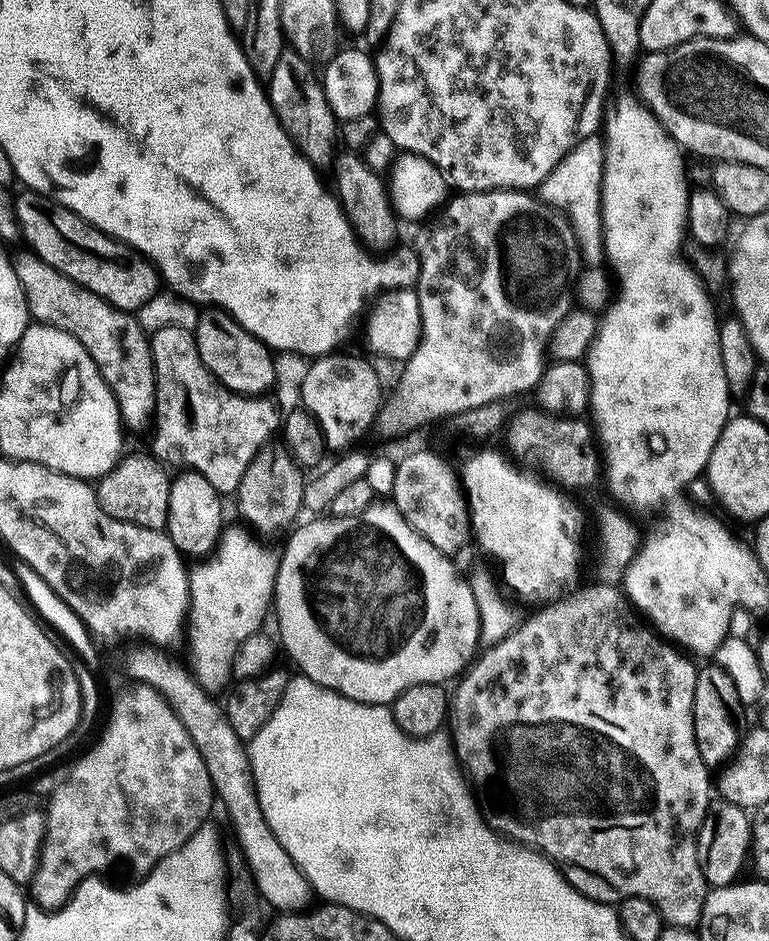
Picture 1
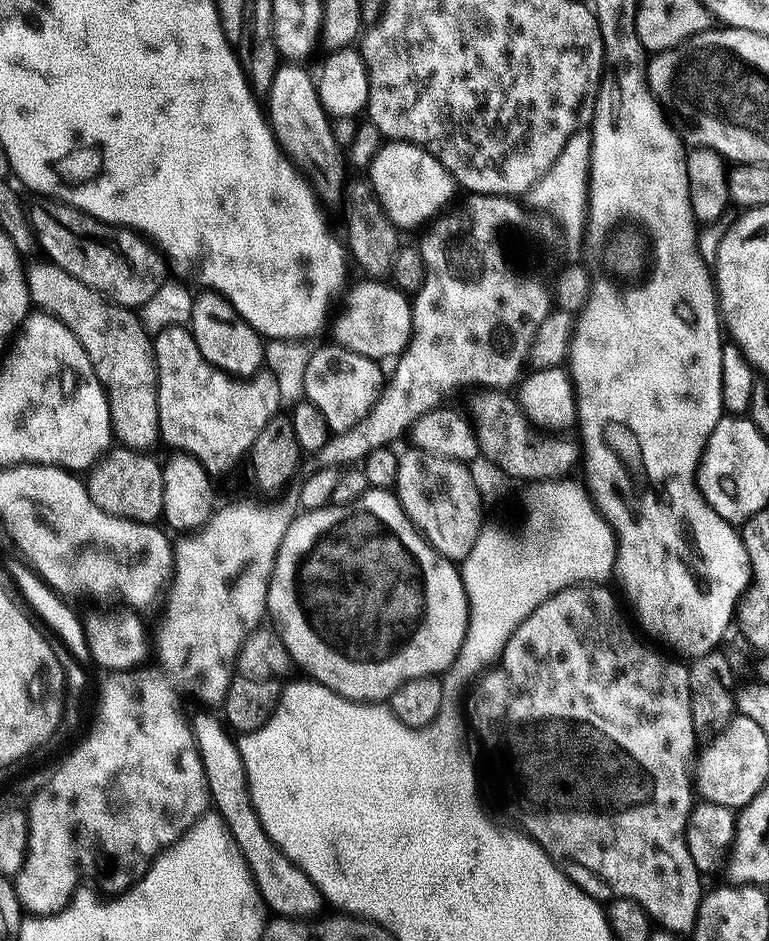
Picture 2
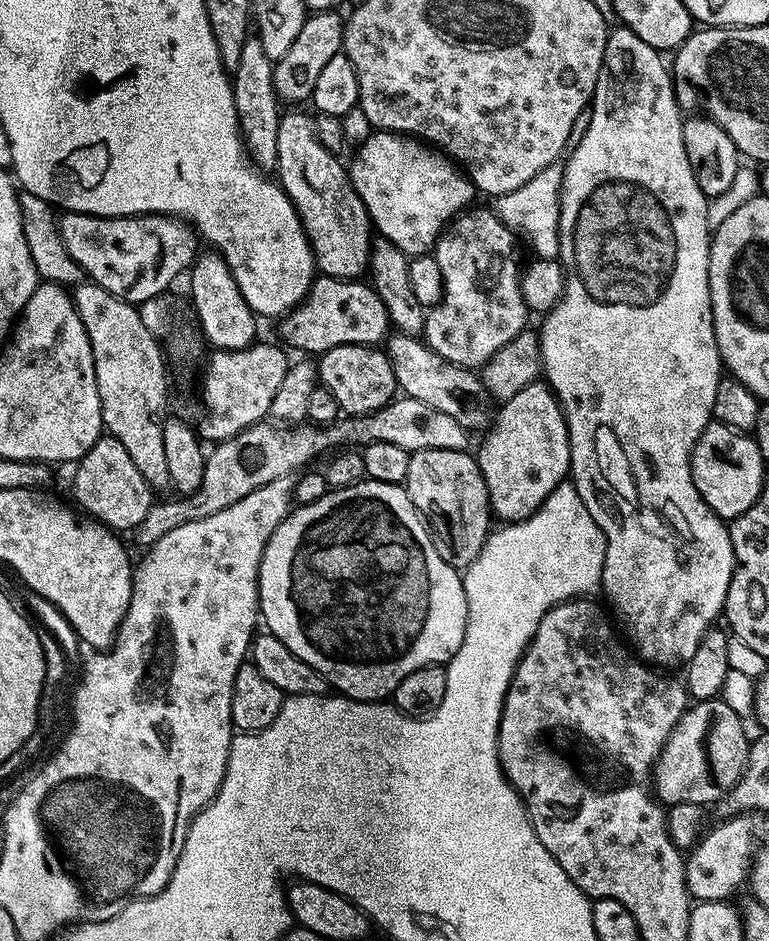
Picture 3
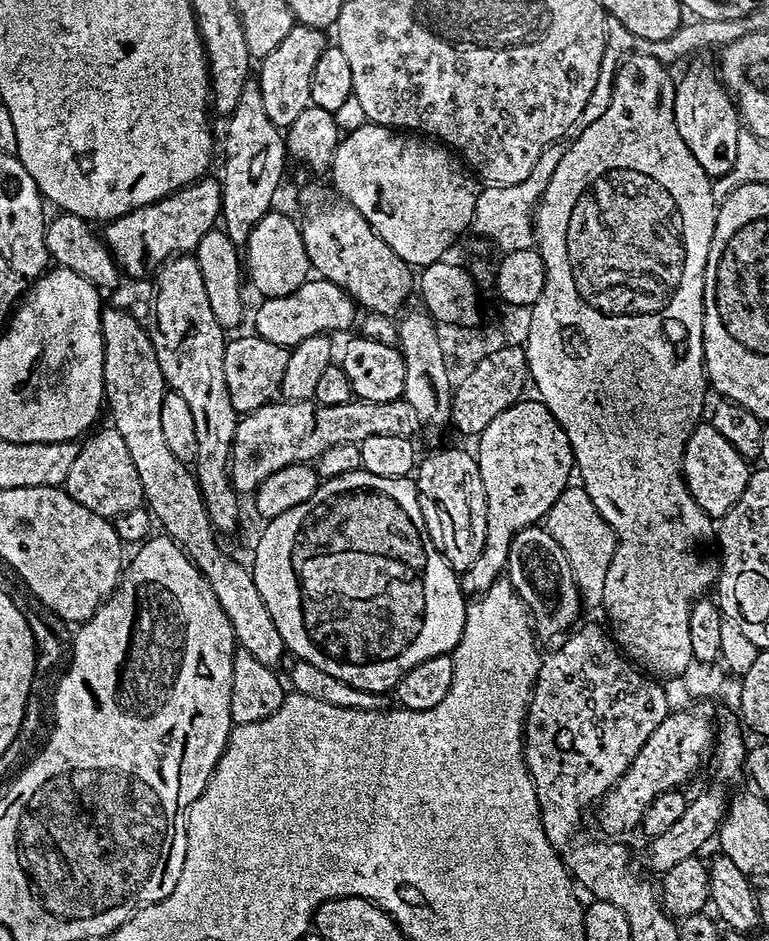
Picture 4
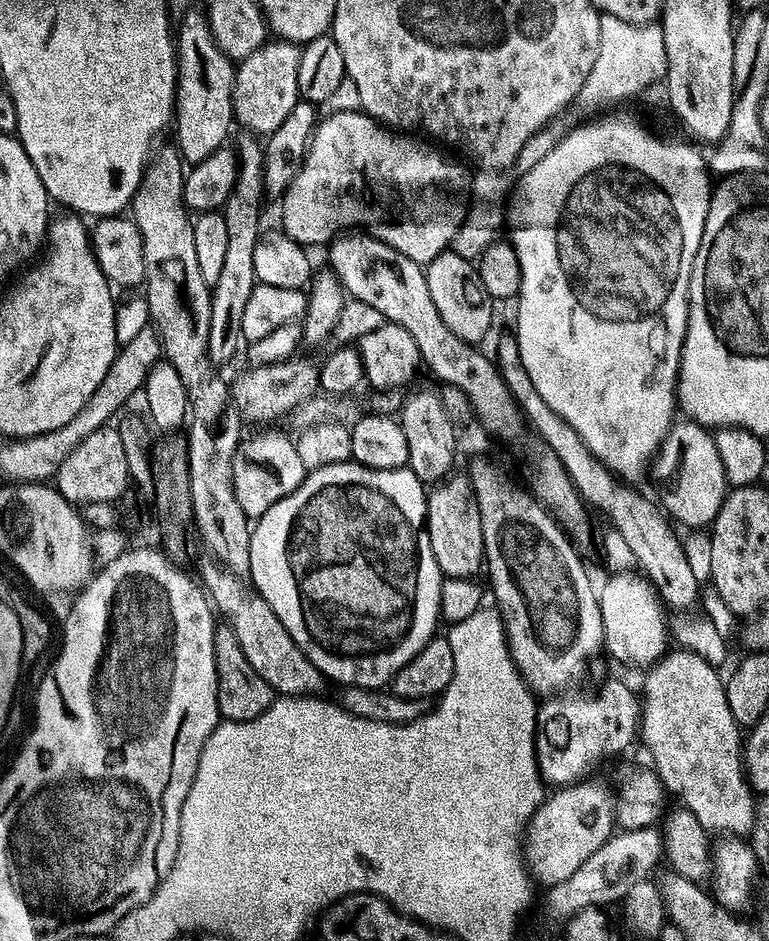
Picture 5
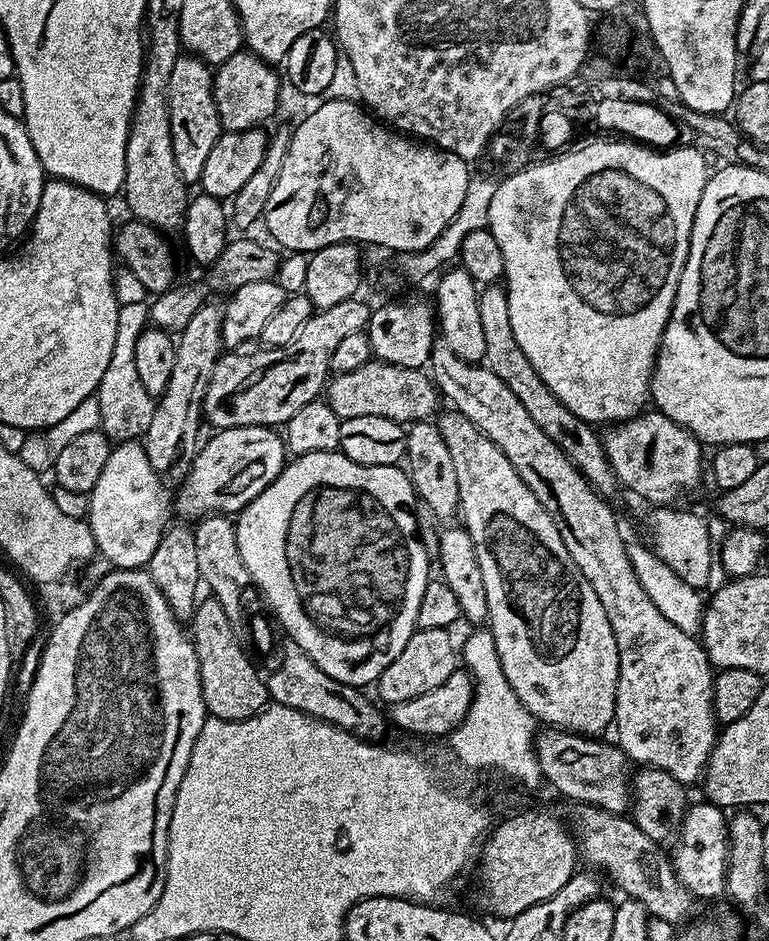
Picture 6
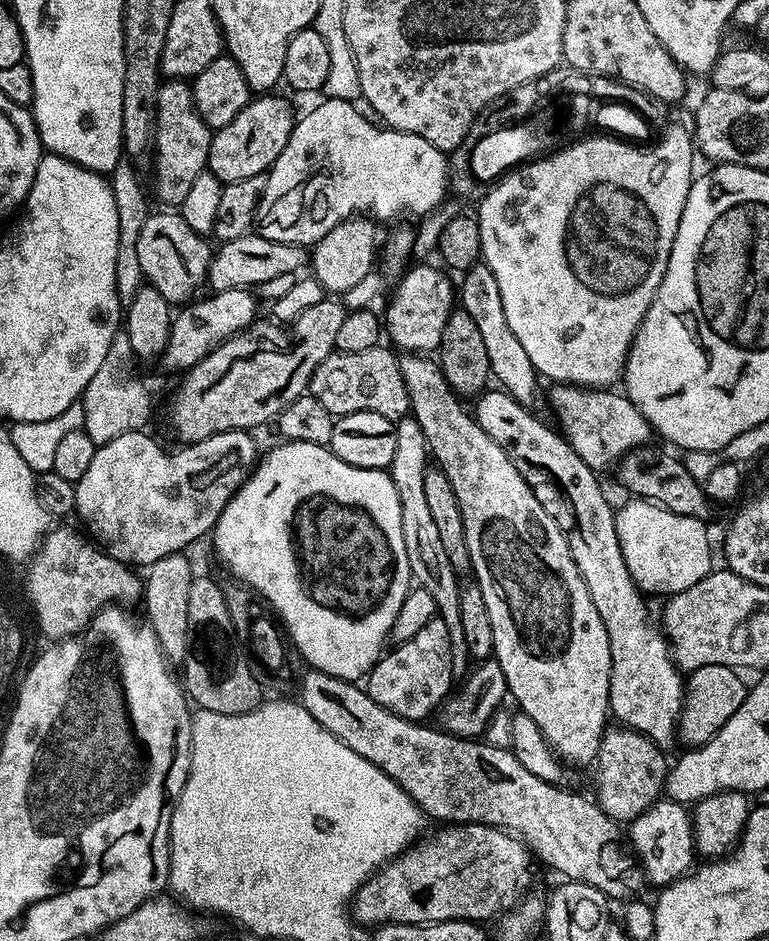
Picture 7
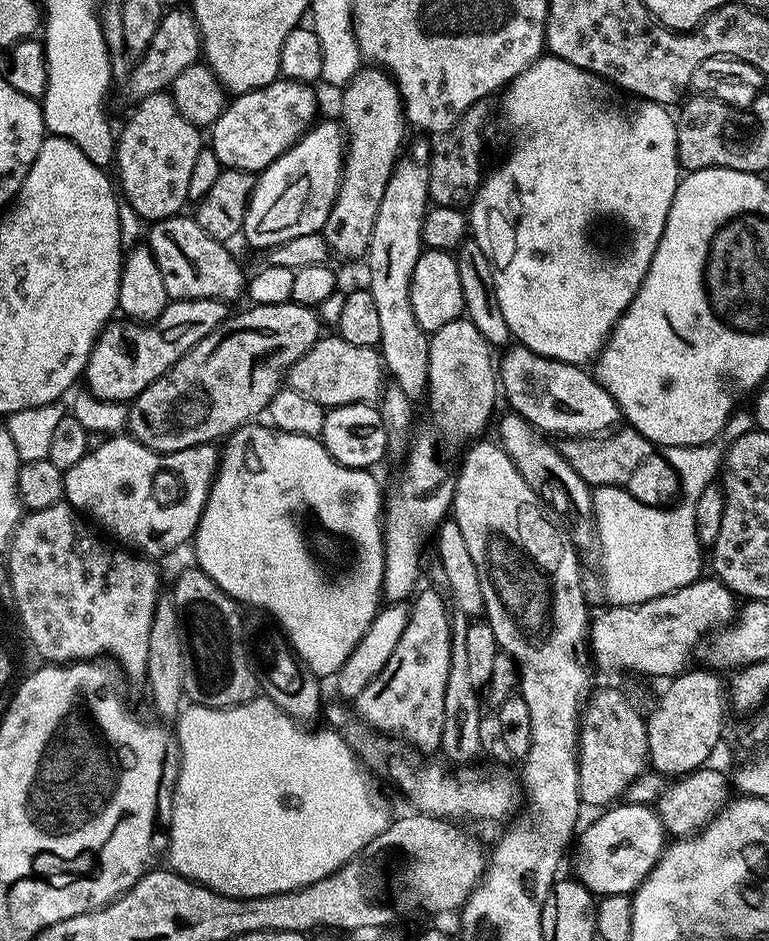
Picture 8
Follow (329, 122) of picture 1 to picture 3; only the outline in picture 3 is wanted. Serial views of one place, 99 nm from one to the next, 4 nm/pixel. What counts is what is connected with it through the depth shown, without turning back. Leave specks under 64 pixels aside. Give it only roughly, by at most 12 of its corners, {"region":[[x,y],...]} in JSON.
{"region":[[285,111],[278,183],[317,269],[368,268],[370,217],[313,117]]}

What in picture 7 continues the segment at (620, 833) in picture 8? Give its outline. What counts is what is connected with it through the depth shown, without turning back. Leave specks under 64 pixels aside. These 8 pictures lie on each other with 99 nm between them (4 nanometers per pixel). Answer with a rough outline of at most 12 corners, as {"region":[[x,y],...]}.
{"region":[[657,800],[627,825],[645,877],[672,884],[693,871],[694,816]]}

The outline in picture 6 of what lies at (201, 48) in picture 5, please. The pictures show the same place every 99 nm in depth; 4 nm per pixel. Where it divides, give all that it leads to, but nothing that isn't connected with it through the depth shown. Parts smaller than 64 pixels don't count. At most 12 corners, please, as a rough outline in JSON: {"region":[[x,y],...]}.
{"region":[[180,55],[170,73],[174,162],[189,186],[222,134],[213,69]]}

